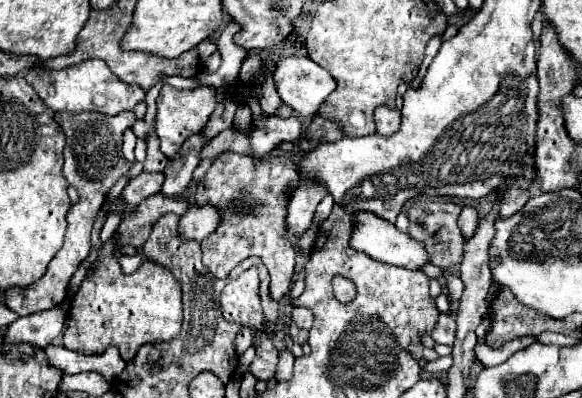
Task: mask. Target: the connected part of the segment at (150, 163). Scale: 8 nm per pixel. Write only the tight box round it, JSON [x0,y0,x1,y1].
[144,128,168,172]

